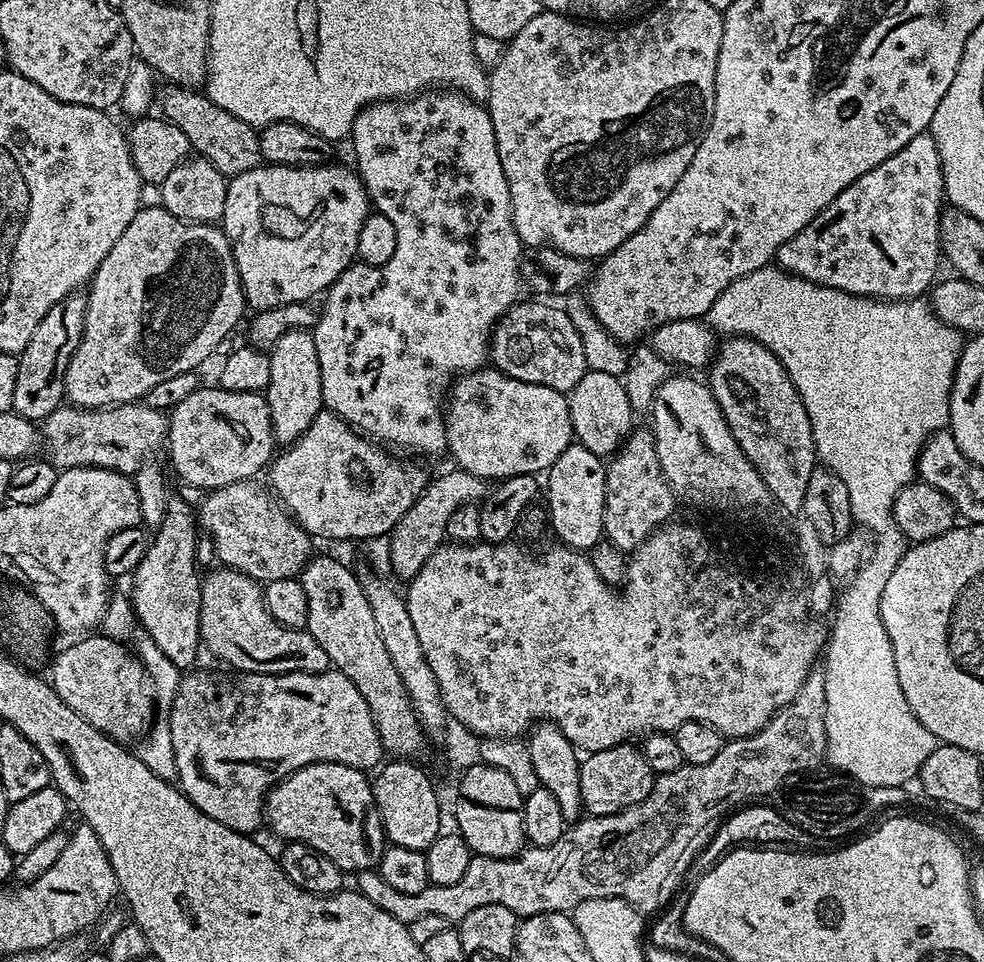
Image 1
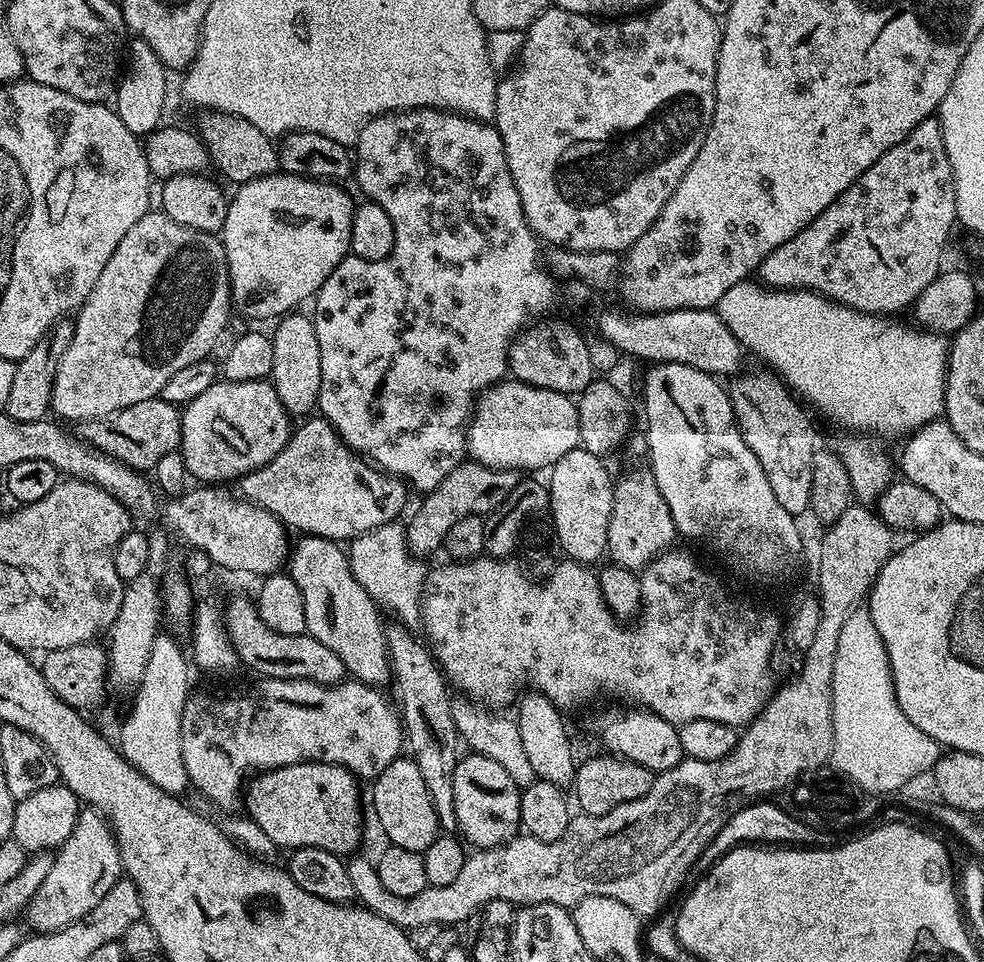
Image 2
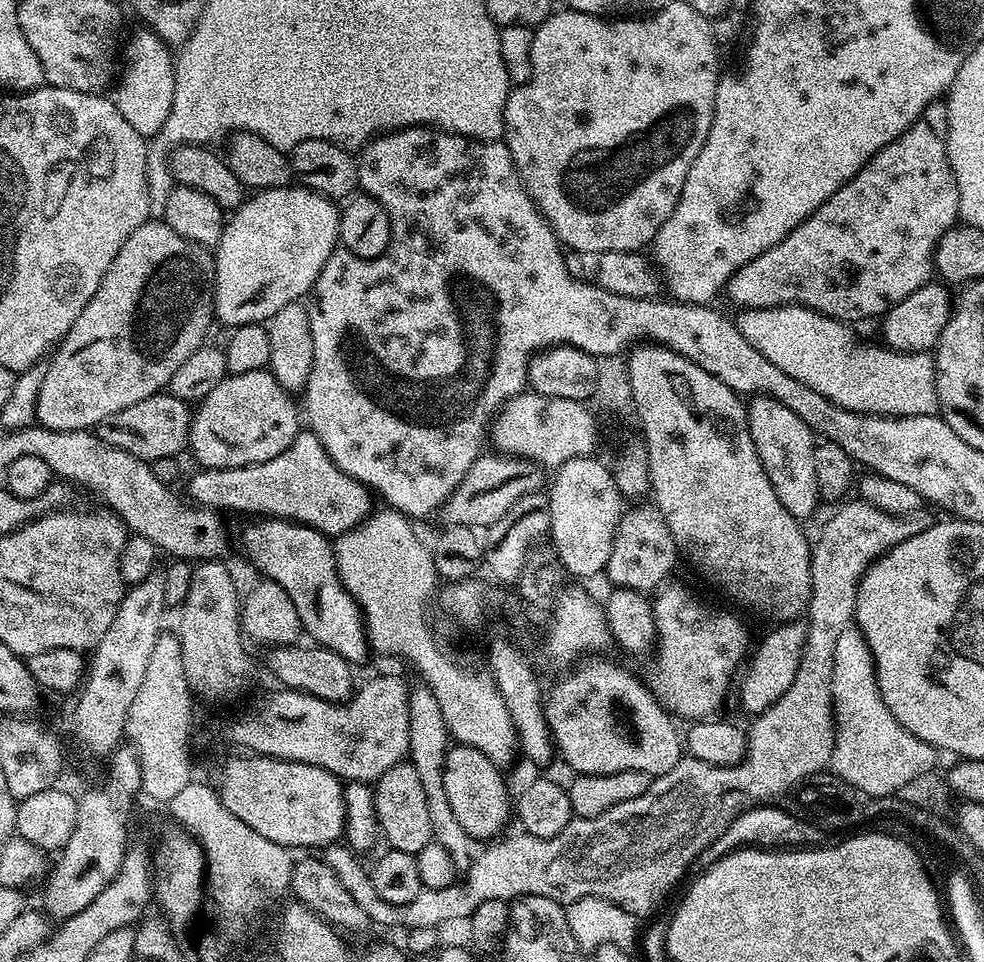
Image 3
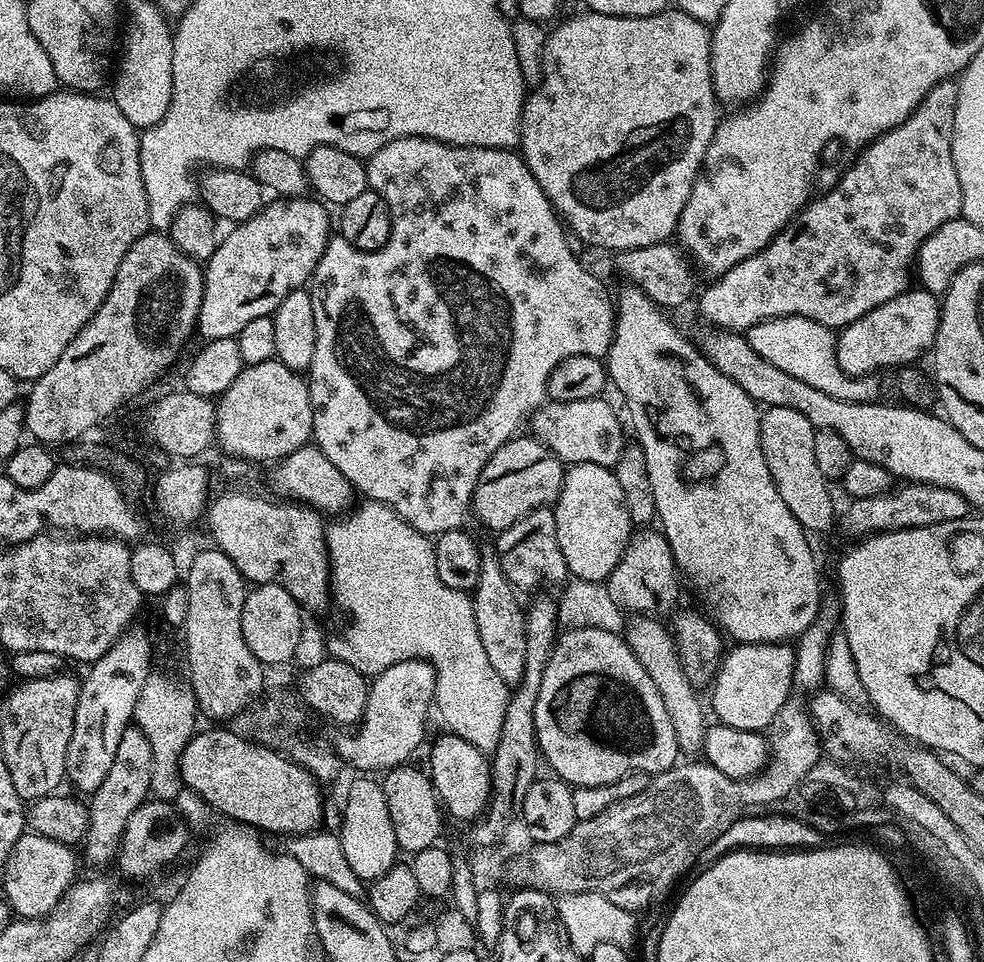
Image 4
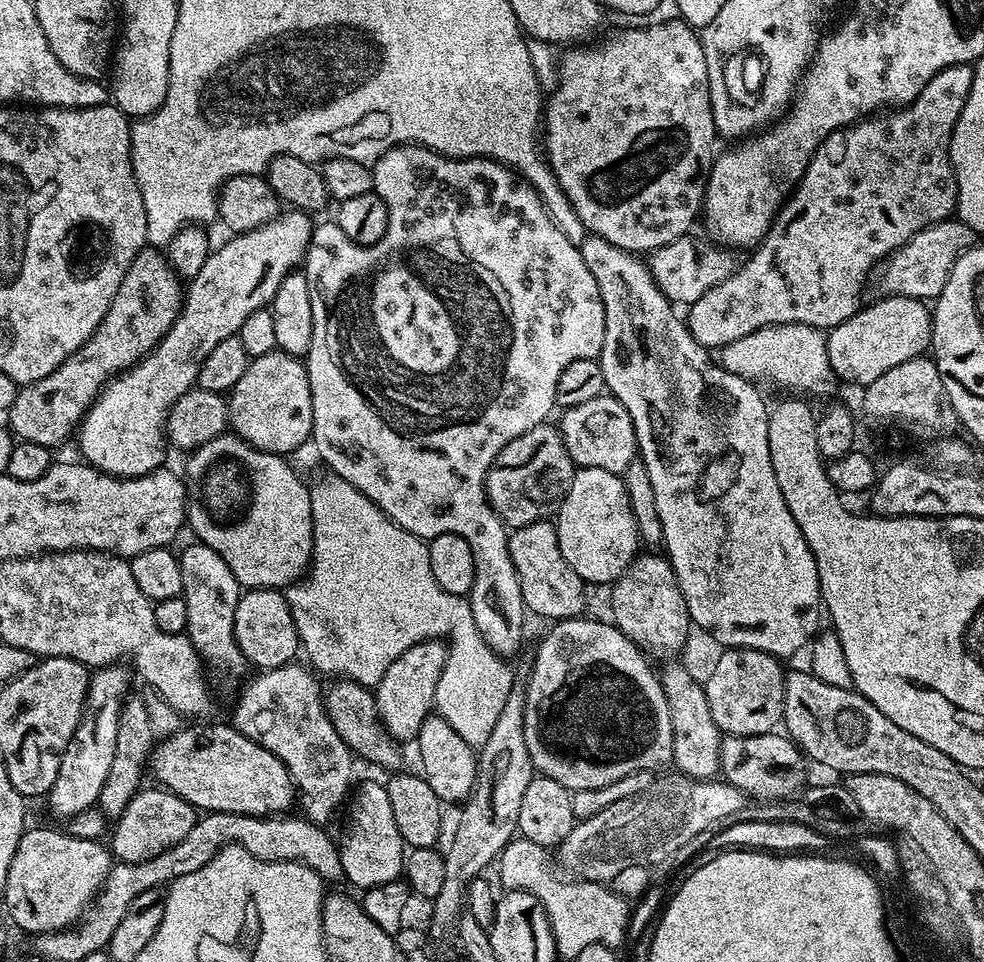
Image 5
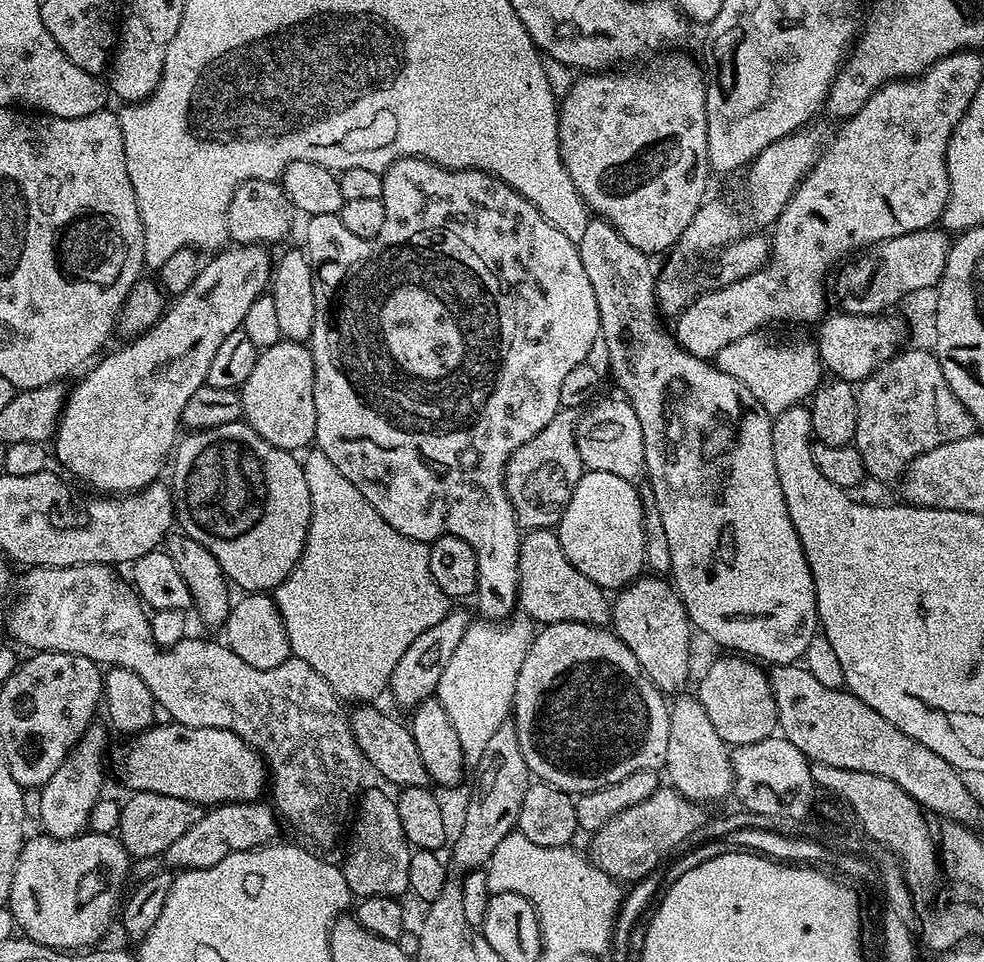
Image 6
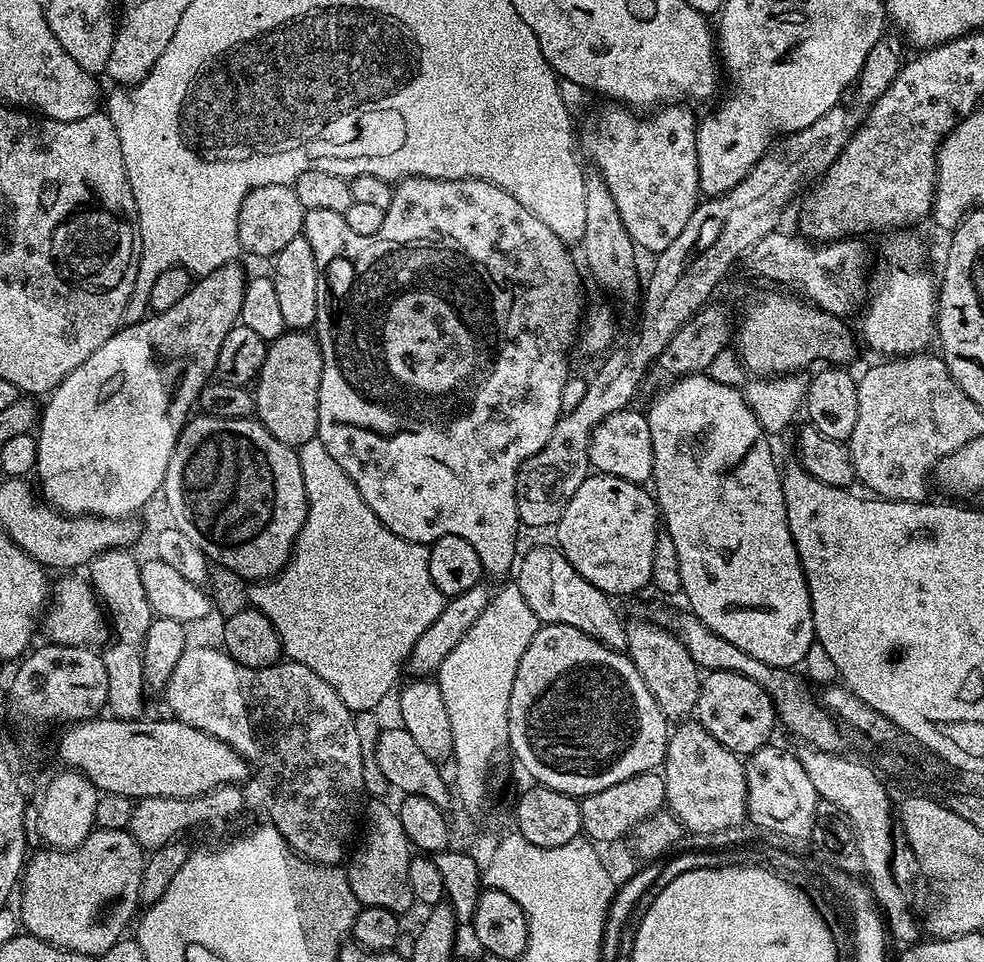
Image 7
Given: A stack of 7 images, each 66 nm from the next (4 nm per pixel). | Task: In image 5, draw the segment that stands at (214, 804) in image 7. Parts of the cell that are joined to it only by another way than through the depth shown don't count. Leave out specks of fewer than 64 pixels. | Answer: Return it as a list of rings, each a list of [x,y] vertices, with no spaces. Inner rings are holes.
[[[163,786],[148,787],[141,787],[134,794],[134,798],[130,798],[126,810],[122,810],[122,814],[115,817],[116,829],[112,832],[110,851],[119,863],[146,862],[162,854],[162,850],[178,846],[178,842],[182,842],[182,838],[186,838],[186,834],[190,834],[190,830],[194,830],[196,825],[198,812],[190,802]]]

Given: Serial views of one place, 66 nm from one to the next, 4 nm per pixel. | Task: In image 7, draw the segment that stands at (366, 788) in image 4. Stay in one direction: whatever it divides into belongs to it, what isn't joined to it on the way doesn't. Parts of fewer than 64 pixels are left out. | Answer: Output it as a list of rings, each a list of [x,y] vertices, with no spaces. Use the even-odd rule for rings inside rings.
[[[388,804],[370,805],[368,825],[365,828],[363,825],[359,840],[346,864],[350,890],[354,890],[354,898],[366,908],[382,906],[382,910],[404,914],[404,911],[414,904],[410,890],[410,862],[414,849],[406,838],[406,830],[402,830],[399,811],[393,805],[392,808]]]

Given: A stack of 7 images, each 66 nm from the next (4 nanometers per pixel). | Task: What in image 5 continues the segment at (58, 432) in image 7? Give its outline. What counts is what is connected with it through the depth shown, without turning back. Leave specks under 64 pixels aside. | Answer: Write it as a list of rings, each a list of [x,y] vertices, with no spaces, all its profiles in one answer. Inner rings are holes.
[[[284,210],[270,222],[258,226],[249,232],[233,235],[220,249],[209,251],[206,266],[187,285],[184,305],[180,307],[174,326],[158,342],[154,350],[147,352],[143,358],[125,372],[112,377],[80,421],[80,452],[85,461],[107,476],[144,476],[147,472],[161,467],[165,463],[166,425],[168,413],[174,402],[182,398],[191,388],[197,387],[196,379],[202,370],[202,362],[226,338],[239,333],[242,322],[254,314],[254,310],[268,308],[278,294],[278,286],[288,275],[301,267],[304,255],[308,253],[308,243],[312,237],[314,220],[309,213],[299,210]]]

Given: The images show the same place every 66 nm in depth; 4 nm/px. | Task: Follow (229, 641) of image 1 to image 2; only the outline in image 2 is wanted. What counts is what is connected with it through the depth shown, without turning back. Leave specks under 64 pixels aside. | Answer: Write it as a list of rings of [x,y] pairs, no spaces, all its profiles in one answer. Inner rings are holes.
[[[236,596],[229,604],[223,605],[224,628],[228,631],[230,642],[238,654],[243,667],[253,668],[261,677],[274,680],[309,680],[319,684],[339,684],[346,673],[342,666],[342,658],[330,650],[330,646],[322,646],[313,636],[291,636],[278,634],[262,622],[255,603],[244,596]]]

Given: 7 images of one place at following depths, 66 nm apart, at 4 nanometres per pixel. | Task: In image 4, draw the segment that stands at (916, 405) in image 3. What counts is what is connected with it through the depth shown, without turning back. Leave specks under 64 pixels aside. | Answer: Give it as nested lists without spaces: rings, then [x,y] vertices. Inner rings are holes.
[[[779,316],[773,320],[763,320],[749,328],[747,333],[750,346],[766,358],[766,362],[774,362],[786,374],[794,374],[794,378],[802,378],[802,382],[815,386],[834,398],[854,400],[857,402],[872,402],[877,399],[880,384],[875,375],[847,376],[838,364],[836,357],[837,333],[833,329],[822,326],[810,318],[801,316]]]

